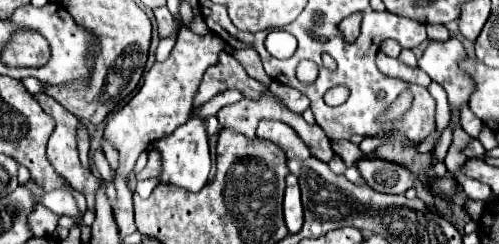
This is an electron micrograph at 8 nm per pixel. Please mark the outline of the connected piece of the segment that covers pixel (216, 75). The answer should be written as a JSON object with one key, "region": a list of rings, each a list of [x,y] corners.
{"region":[[[221,51],[219,61],[205,71],[193,105],[199,107],[225,89],[239,89],[243,97],[249,97],[249,99],[259,99],[267,91],[267,87],[263,87],[261,83],[257,83],[245,73],[245,69],[237,59]]]}

